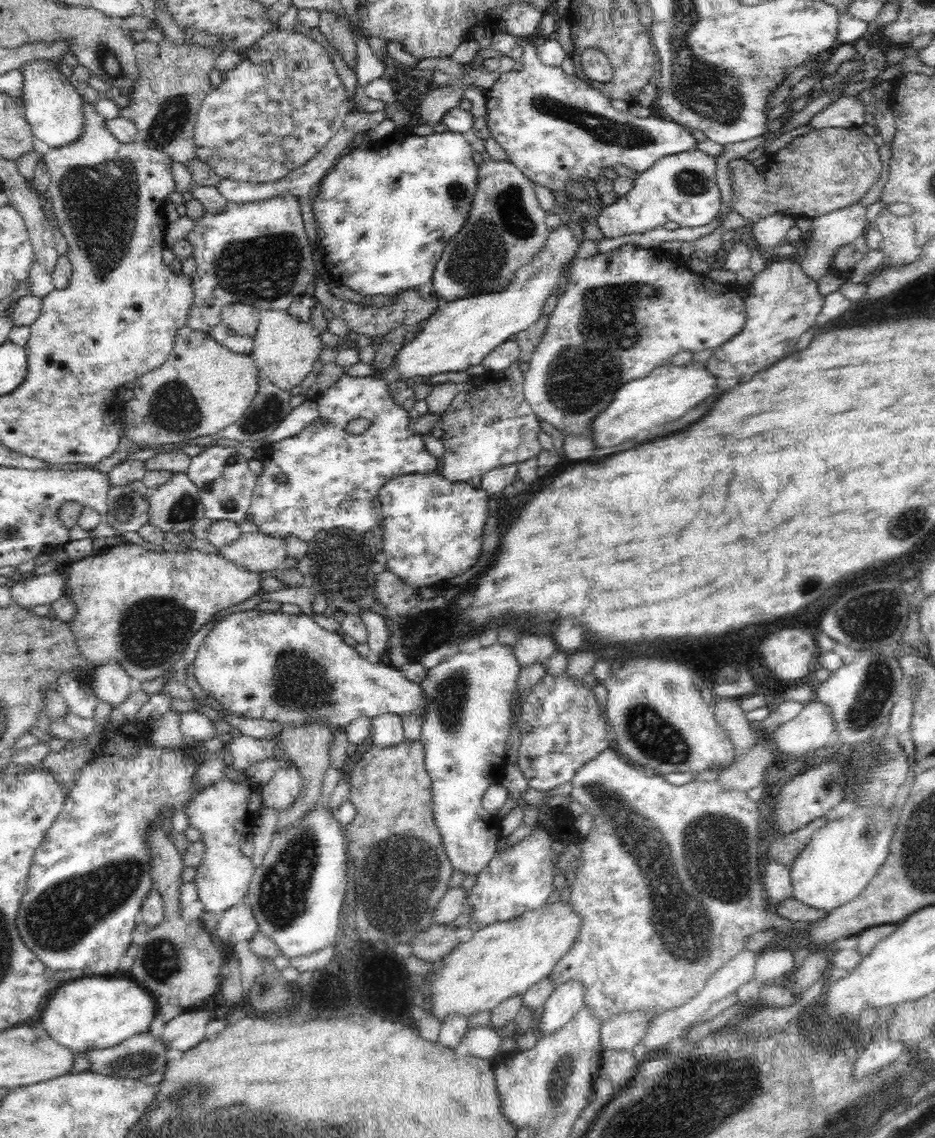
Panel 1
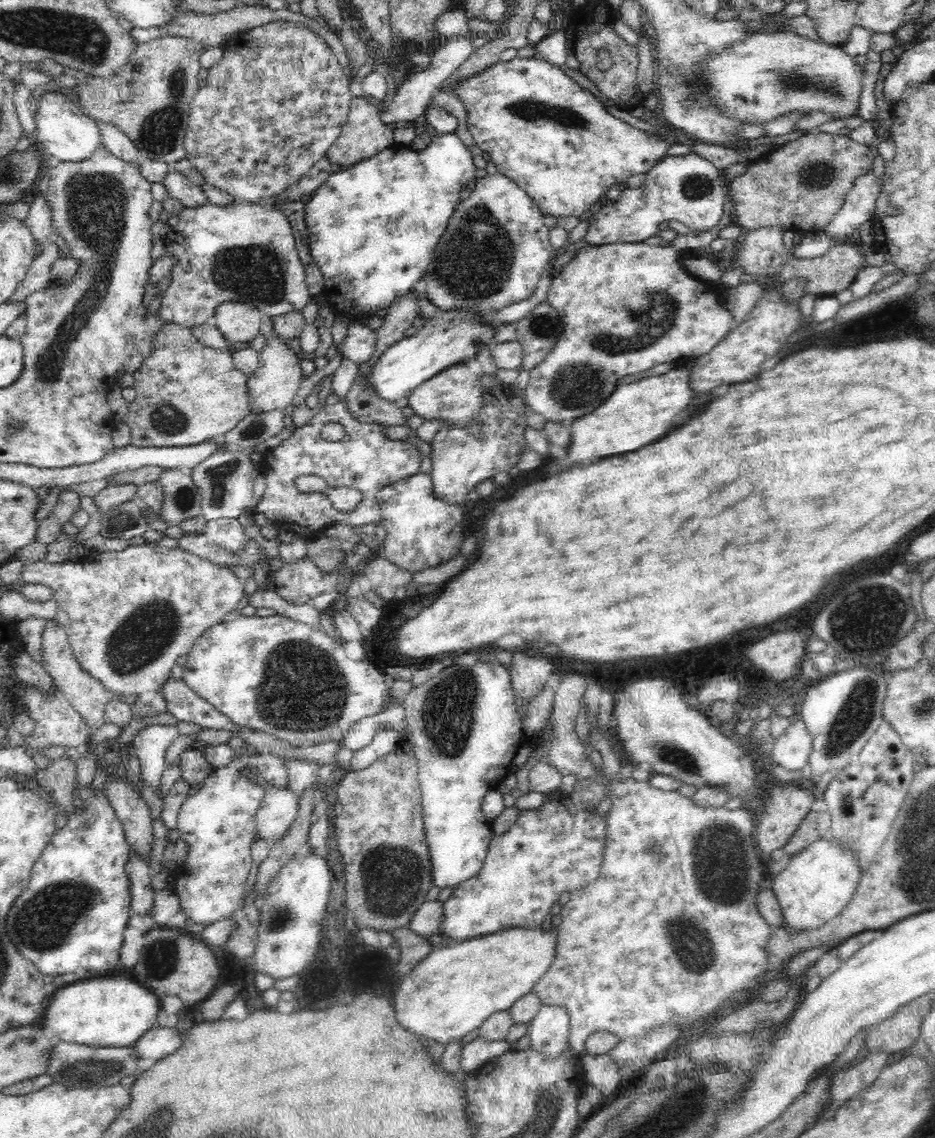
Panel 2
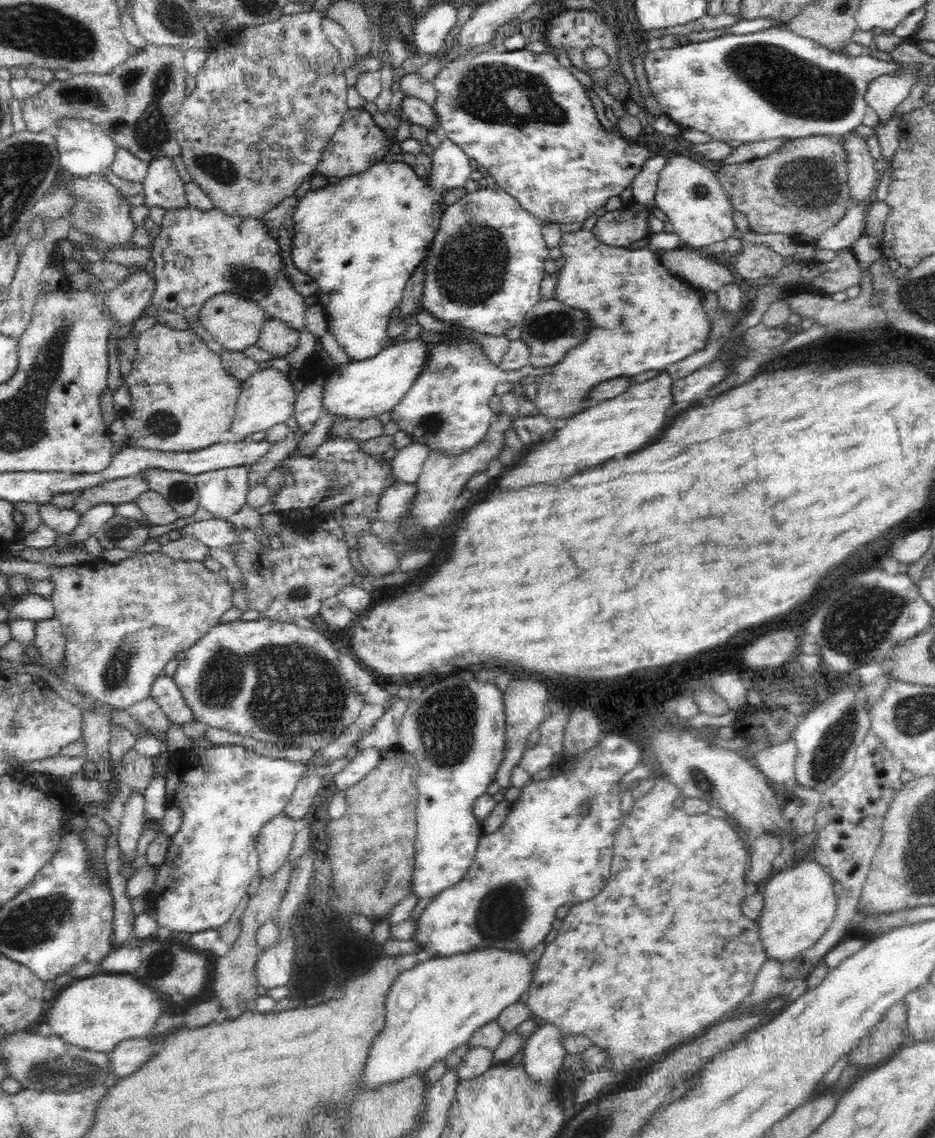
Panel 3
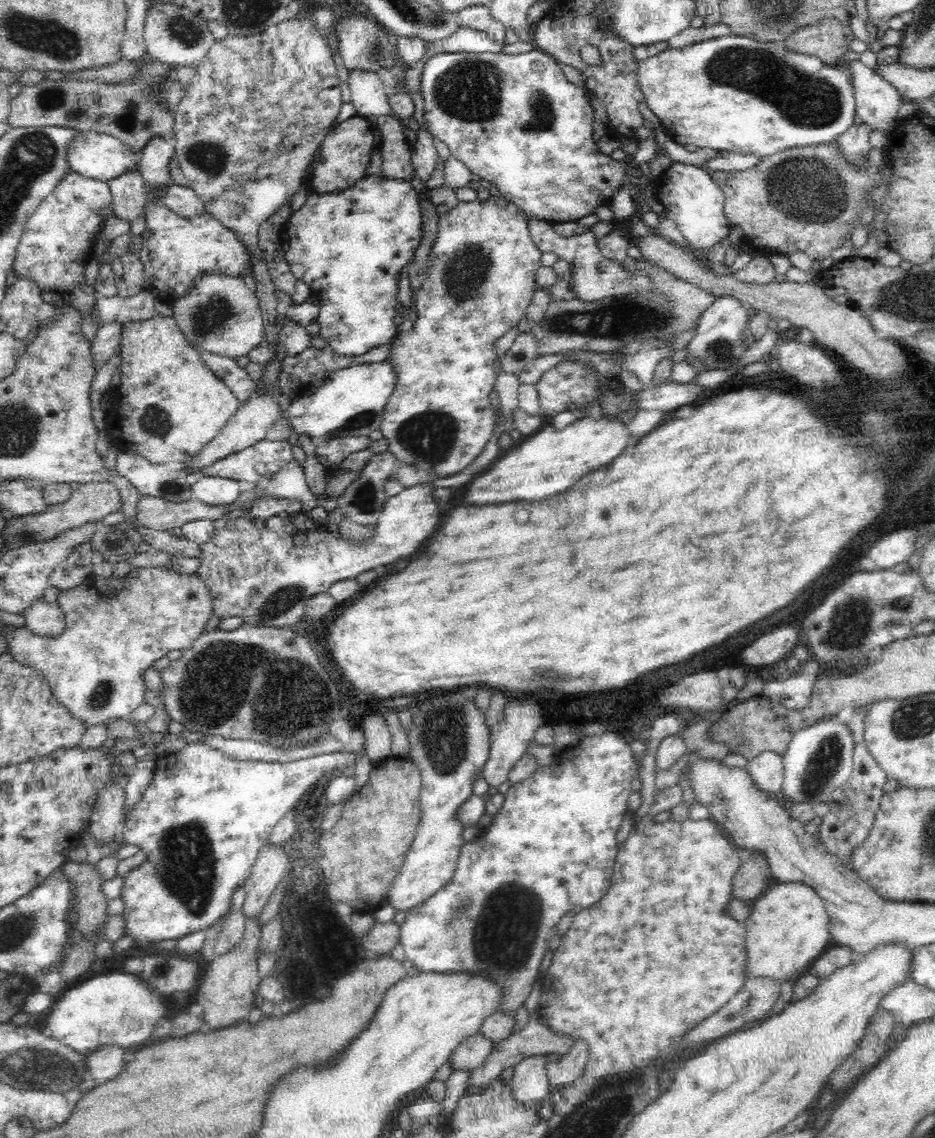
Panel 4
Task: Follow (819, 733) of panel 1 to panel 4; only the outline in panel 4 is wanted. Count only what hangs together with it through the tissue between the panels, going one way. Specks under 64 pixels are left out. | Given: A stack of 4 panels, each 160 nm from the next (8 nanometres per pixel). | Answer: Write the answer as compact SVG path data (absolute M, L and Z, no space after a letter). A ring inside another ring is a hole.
M762 752L747 762L745 768L750 773L755 788L768 794L778 794L783 783L783 756L775 752Z

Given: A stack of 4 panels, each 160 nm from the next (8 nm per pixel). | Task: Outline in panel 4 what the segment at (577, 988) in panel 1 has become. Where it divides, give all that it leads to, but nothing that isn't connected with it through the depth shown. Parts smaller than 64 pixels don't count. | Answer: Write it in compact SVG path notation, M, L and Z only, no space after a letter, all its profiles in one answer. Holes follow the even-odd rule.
M534 1055L521 1060L514 1068L512 1095L516 1103L528 1109L542 1108L542 1099L552 1091L546 1071L546 1055Z

